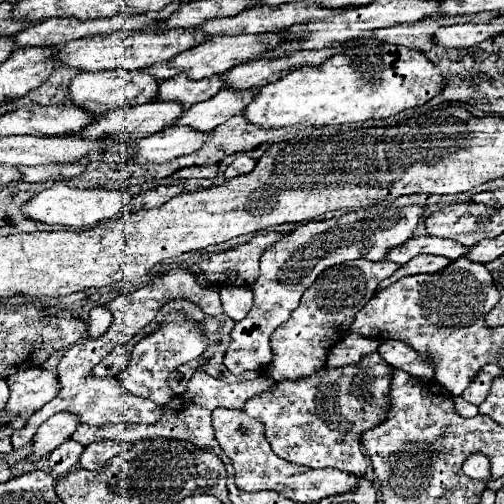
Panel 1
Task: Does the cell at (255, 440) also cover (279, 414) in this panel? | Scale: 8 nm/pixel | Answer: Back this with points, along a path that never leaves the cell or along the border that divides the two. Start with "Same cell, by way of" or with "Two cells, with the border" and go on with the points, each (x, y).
Two cells, with the border (244, 410), (250, 417), (255, 417), (265, 425), (267, 440), (270, 442), (272, 451), (278, 457), (290, 463), (311, 467), (312, 469), (338, 469)

